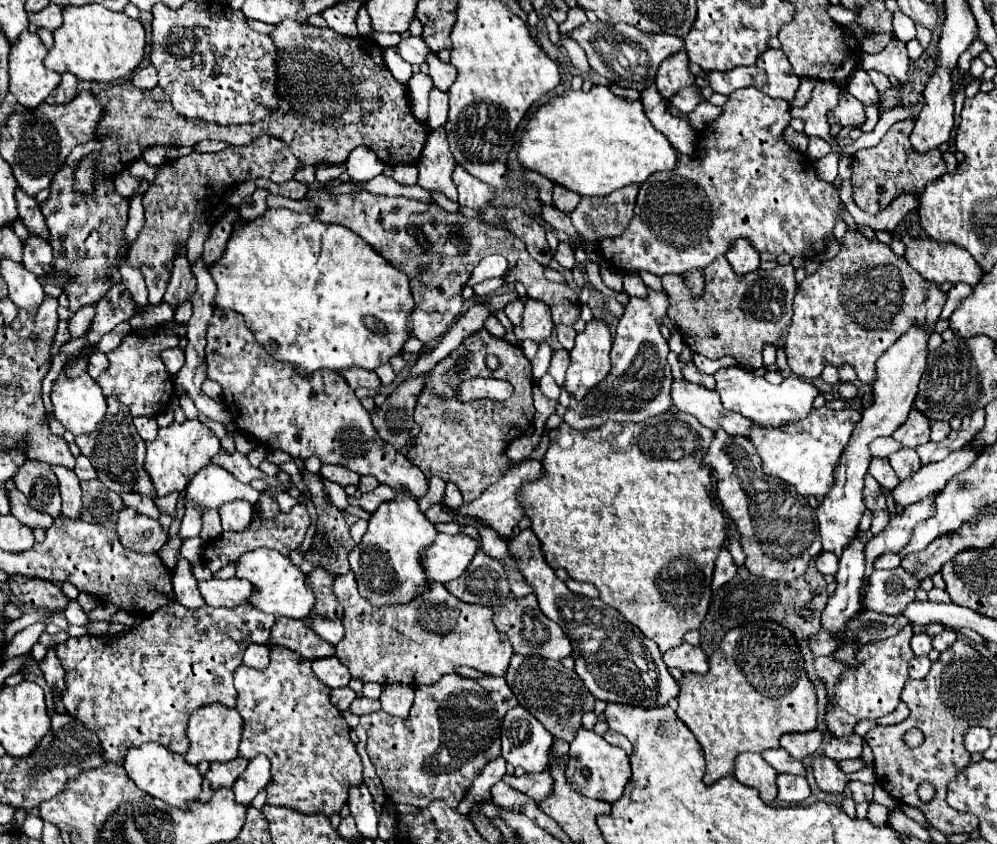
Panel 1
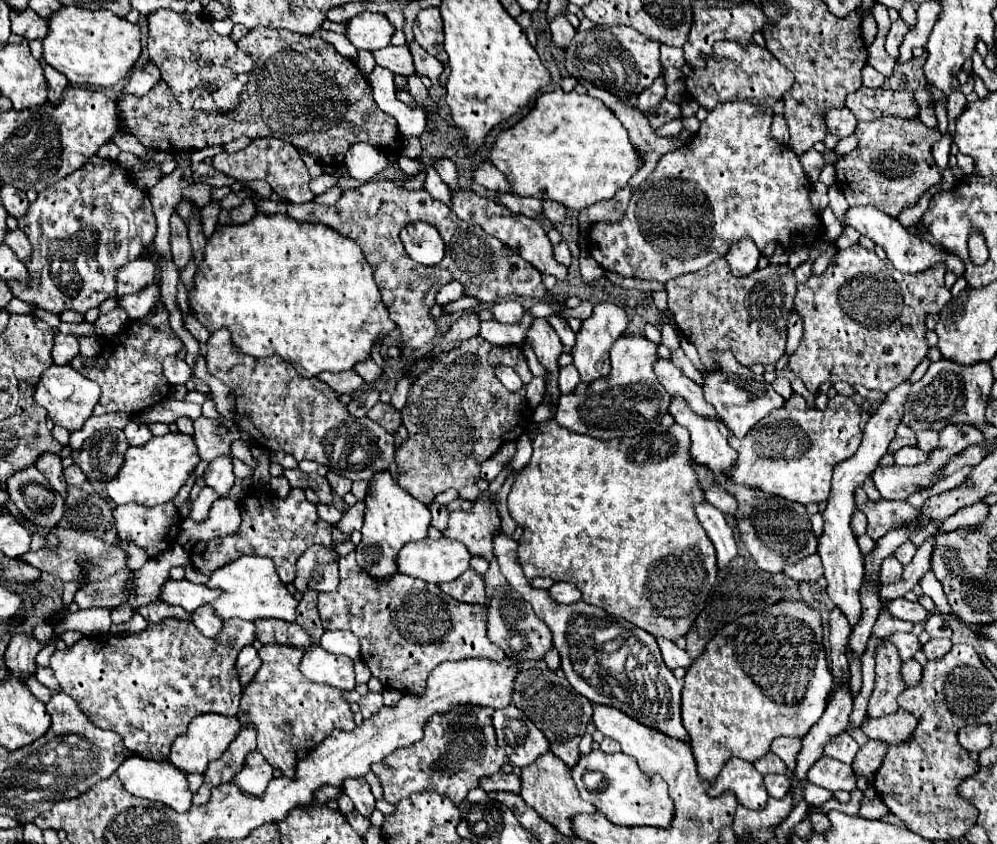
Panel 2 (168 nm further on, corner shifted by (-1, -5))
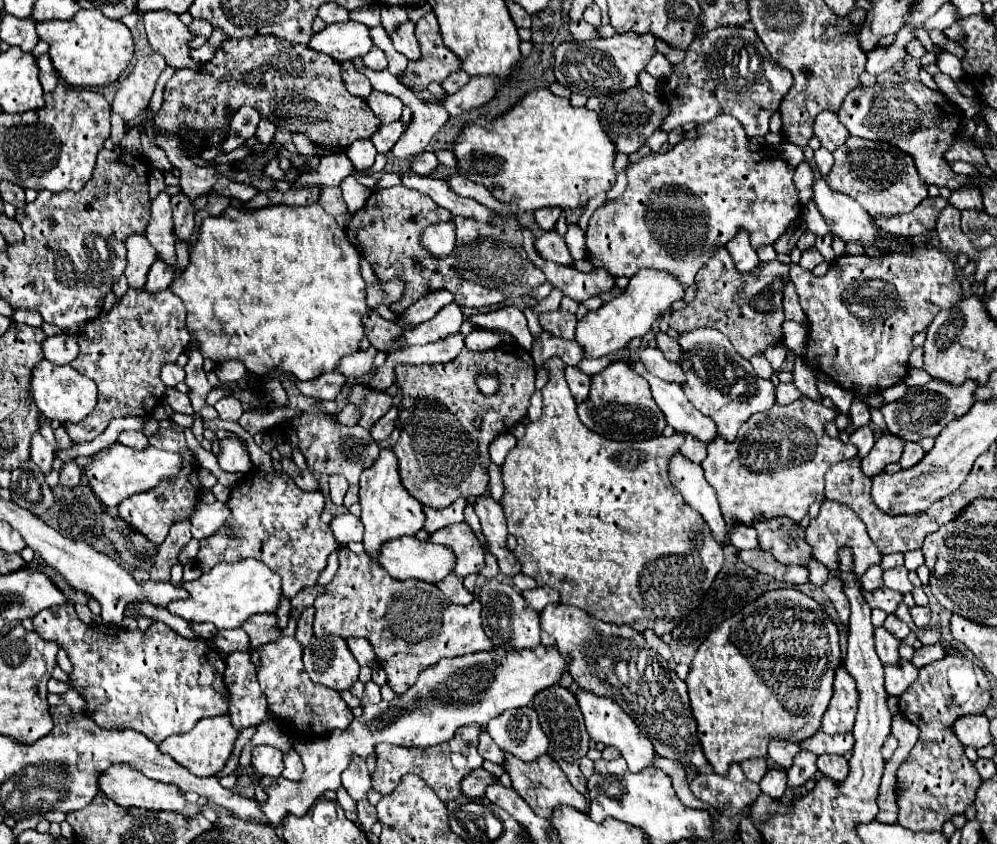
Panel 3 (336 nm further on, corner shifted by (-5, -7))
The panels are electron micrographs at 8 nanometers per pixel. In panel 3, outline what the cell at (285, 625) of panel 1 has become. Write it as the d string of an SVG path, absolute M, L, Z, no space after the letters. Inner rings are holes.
M268 612L258 614L258 616L250 616L250 620L246 620L246 624L242 624L242 628L250 636L250 646L254 650L264 646L266 642L280 638L280 630L276 626L276 616L268 614Z

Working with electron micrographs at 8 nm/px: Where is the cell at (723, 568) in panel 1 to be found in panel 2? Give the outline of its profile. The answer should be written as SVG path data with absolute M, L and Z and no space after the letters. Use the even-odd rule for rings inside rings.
M704 502L696 506L696 514L700 518L702 528L706 530L708 538L712 540L714 548L716 548L716 556L718 556L718 568L726 570L728 564L738 556L738 548L736 548L736 540L734 540L734 532L728 526L724 514L714 508L712 504Z

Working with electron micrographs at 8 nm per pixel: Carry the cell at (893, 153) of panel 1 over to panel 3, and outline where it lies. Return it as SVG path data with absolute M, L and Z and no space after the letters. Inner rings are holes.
M850 136L842 148L834 150L834 168L830 170L826 182L830 188L848 194L862 204L870 216L896 216L912 212L928 196L928 186L920 180L914 160L908 154L890 144L856 136Z

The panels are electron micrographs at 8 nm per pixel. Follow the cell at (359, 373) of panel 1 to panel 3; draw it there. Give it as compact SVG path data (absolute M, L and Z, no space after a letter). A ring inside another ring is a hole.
M326 372L314 380L308 380L308 382L296 380L296 386L308 398L334 400L336 394L342 390L344 382L346 382L346 376L342 376L340 372Z

